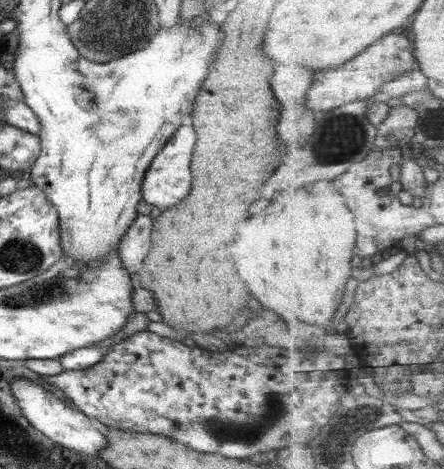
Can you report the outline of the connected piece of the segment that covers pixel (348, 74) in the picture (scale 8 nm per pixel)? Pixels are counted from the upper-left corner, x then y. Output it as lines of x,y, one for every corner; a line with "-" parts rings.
407,33
387,34
353,61
336,68
325,68
320,70
321,73
317,71
317,80
309,91
306,103
317,112
333,111
347,103
373,98
385,84
399,80
405,73
417,69
419,61
416,56
416,42
411,41

